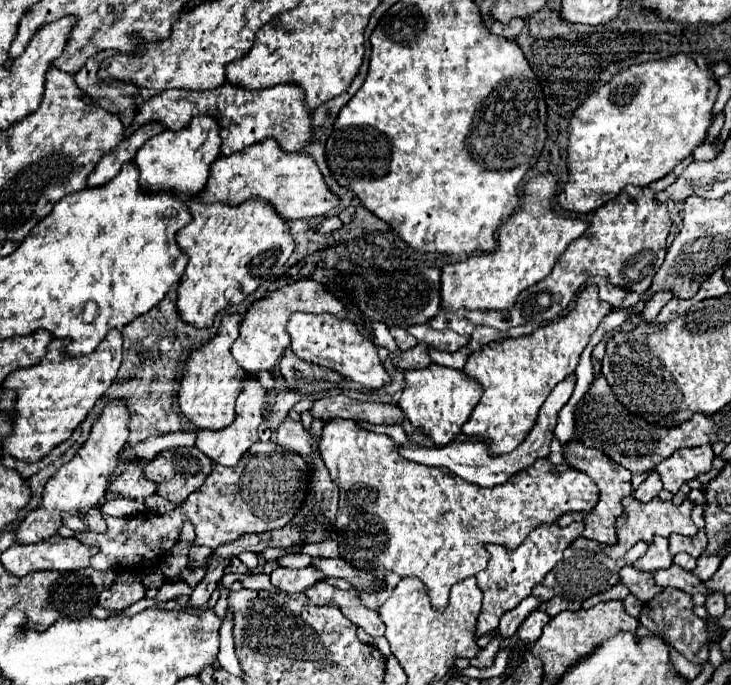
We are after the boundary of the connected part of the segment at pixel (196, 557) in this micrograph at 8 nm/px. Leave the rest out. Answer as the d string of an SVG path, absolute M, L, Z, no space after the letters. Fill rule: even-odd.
M192 546L190 548L190 560L192 562L198 562L202 568L208 566L208 560L210 560L212 554L214 554L214 550L210 550L206 546Z

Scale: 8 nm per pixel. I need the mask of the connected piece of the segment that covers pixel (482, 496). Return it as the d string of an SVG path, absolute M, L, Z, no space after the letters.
M332 420L324 426L320 436L320 456L332 482L340 490L340 510L336 518L340 556L360 570L374 572L376 578L384 578L384 572L396 572L402 578L420 578L434 610L444 610L448 606L450 588L456 582L476 576L486 568L486 544L502 544L504 548L514 550L536 526L554 524L566 512L590 514L598 502L596 484L572 466L556 466L550 460L540 458L506 484L480 488L466 484L462 478L456 478L446 470L402 458L392 438L366 432L354 420Z

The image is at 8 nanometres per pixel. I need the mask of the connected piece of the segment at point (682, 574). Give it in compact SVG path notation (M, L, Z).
M670 566L666 570L658 570L654 572L654 580L658 586L670 586L670 588L676 588L676 590L684 590L686 594L704 594L708 596L708 590L704 590L704 582L694 576L692 572L680 568L680 566Z

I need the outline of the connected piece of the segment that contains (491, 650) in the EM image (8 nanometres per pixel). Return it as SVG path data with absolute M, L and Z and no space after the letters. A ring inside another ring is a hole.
M496 632L496 634L492 636L492 640L488 642L488 646L486 646L484 650L480 650L480 654L470 660L470 664L476 666L476 668L488 668L488 666L492 666L494 656L496 656L496 652L498 652L498 648L500 648L500 638L502 638L502 636Z

